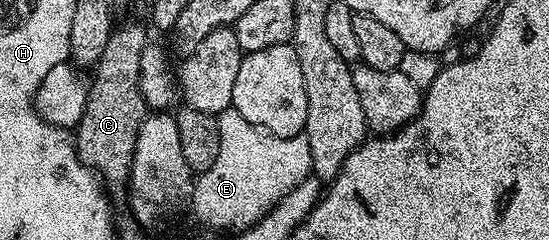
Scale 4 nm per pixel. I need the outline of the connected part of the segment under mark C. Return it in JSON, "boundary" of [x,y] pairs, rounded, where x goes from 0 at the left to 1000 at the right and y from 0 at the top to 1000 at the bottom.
{"boundary":[[[230,92],[224,108],[220,96],[202,133],[182,250],[169,279],[171,342],[168,325],[162,346],[164,396],[157,463],[133,563],[142,658],[202,796],[215,792],[220,775],[224,788],[235,763],[248,567],[255,550],[259,504],[270,483],[270,446],[251,346],[255,233],[268,179],[266,125],[251,92]]]}

